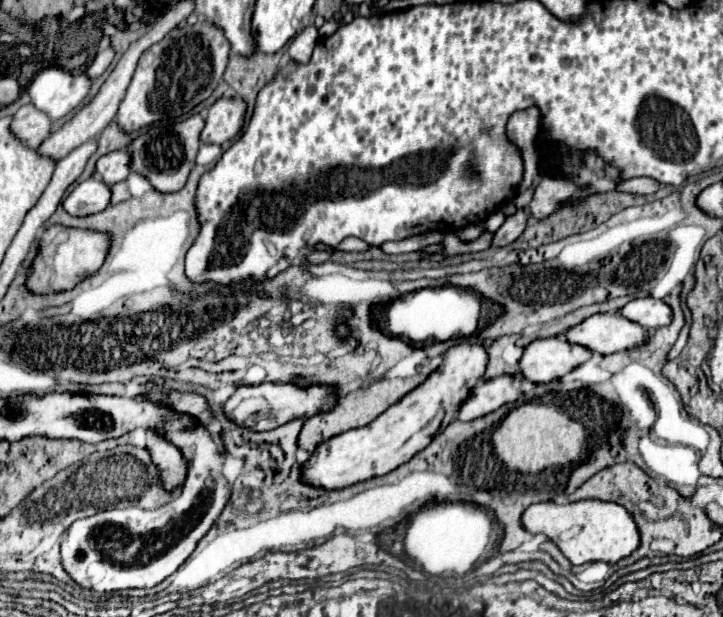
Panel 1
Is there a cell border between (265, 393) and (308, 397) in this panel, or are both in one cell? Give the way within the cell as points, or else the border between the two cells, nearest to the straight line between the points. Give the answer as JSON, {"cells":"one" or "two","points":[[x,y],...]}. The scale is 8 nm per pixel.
{"cells":"one","points":[[287,402]]}

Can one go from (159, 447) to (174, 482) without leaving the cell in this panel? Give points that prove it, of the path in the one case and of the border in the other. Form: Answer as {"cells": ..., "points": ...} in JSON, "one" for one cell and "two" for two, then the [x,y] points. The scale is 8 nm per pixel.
{"cells":"one","points":[[174,481]]}

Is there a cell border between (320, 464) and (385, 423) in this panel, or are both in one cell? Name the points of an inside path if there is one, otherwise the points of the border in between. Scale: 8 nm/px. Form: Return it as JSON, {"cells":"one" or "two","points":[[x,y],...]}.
{"cells":"one","points":[[353,449]]}

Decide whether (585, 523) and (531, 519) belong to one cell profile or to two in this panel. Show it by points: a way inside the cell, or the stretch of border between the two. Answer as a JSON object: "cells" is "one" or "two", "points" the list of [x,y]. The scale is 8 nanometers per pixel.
{"cells":"one","points":[[559,521]]}

